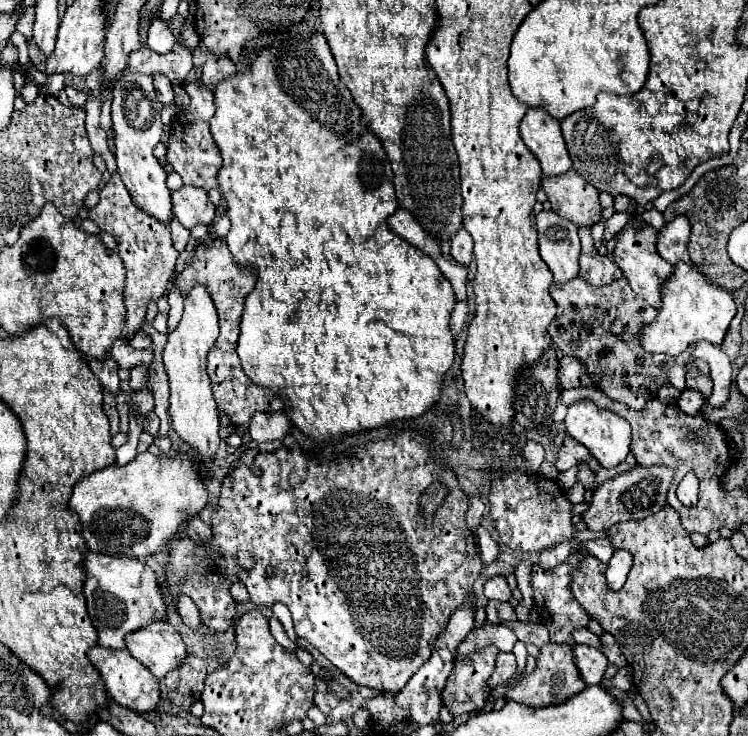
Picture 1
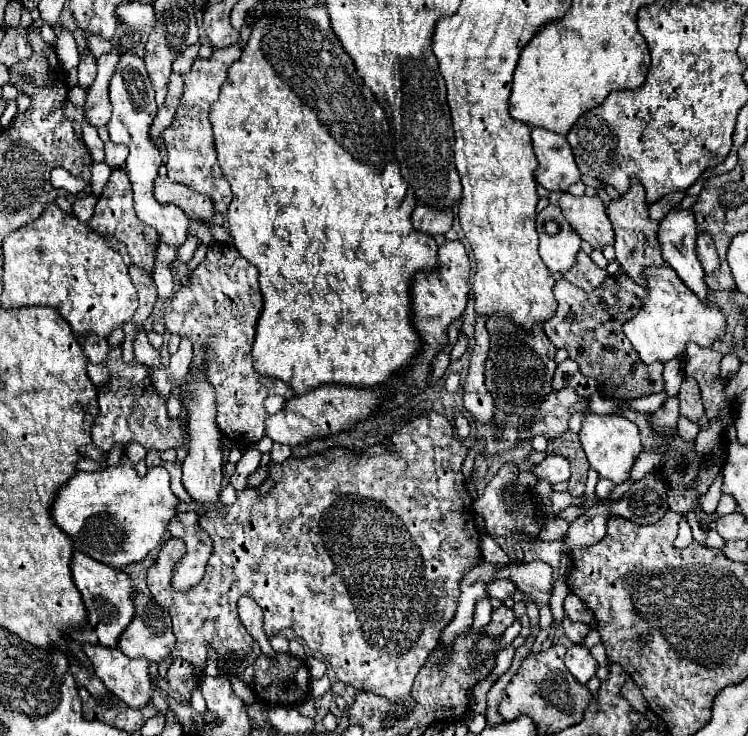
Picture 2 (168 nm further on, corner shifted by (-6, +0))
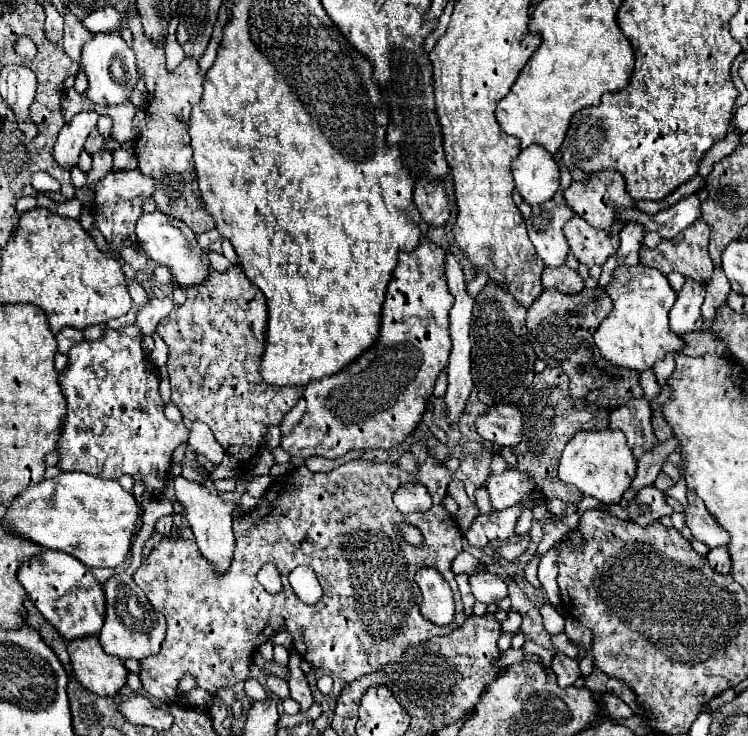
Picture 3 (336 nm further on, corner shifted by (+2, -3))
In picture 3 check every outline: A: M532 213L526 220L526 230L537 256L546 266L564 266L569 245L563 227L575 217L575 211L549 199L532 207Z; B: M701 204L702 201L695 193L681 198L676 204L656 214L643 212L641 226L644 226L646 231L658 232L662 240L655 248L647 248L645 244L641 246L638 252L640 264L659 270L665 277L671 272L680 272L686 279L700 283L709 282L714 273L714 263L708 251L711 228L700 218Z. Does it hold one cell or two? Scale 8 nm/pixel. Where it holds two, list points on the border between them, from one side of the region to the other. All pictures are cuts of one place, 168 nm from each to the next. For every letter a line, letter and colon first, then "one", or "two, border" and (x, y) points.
A: one
B: two, border (699, 218), (695, 219), (673, 237), (662, 239)

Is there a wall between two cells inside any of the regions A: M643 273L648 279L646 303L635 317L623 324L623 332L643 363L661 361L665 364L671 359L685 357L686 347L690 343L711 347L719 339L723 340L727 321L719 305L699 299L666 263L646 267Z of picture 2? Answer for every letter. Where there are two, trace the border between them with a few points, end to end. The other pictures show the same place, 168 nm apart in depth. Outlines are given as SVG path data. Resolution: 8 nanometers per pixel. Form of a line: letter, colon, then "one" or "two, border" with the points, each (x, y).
A: one

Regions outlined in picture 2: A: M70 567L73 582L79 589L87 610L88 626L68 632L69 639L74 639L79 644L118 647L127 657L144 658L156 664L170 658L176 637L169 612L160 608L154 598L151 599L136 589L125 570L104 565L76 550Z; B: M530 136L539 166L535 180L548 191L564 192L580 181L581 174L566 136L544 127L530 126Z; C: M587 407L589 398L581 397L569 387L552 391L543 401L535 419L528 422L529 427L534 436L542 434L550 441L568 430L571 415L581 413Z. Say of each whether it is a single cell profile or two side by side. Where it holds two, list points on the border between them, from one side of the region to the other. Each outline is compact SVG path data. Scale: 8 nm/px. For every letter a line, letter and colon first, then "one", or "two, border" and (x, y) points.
A: two, border (136, 589), (133, 594), (134, 616), (120, 635), (117, 642), (118, 646)
B: one
C: one

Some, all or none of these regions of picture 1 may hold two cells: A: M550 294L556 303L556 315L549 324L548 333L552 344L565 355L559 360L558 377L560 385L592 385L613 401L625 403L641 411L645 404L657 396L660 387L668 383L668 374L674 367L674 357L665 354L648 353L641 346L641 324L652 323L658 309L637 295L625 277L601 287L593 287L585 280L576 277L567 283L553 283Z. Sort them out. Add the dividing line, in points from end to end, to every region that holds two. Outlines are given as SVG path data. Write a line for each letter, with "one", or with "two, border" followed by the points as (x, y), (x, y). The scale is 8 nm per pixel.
A: two, border (565, 356), (571, 356), (578, 360), (592, 383)

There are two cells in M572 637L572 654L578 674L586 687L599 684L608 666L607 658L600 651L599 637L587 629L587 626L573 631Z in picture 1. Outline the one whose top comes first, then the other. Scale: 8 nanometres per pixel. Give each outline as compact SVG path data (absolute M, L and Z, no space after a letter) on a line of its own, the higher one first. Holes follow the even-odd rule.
M580 627L572 633L574 644L585 644L591 647L596 647L596 649L601 648L601 642L596 634L593 634L590 629L586 627Z
M574 644L572 654L578 674L586 687L599 684L608 666L607 658L601 654L600 649L585 644Z

